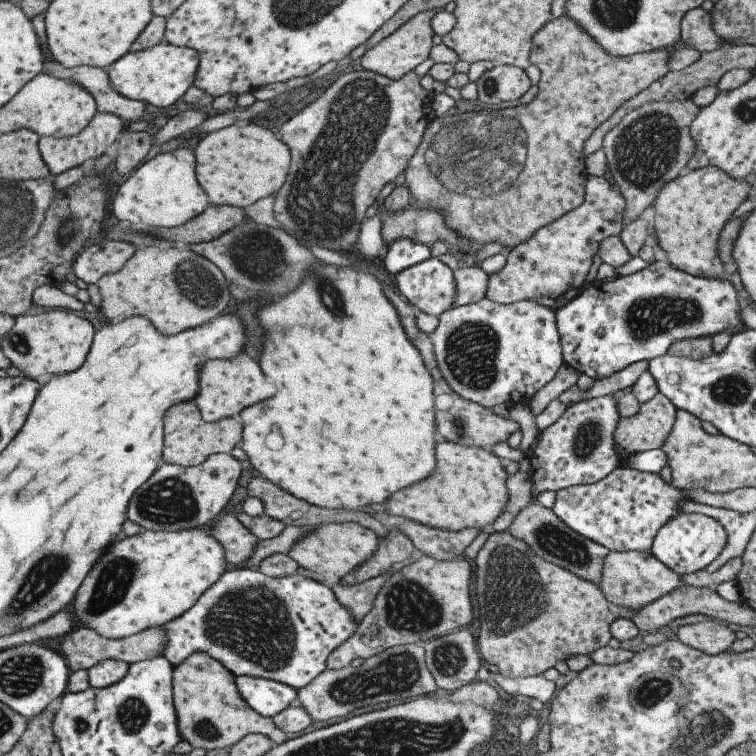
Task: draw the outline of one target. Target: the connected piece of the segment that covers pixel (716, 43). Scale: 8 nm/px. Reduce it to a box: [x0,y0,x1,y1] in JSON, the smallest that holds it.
[680,7,735,53]

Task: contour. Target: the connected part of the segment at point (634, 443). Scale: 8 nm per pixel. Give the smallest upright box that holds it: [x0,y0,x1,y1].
[612,392,676,467]

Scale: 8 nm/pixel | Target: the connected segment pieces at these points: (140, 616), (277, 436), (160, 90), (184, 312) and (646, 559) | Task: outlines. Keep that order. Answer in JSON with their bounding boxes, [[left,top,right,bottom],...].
[[69,528,227,639],[239,249,436,510],[105,41,197,108],[96,245,231,334],[598,551,681,611]]

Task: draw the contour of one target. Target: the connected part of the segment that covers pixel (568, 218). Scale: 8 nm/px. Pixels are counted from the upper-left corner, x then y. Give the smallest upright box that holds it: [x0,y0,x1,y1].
[484,175,624,311]

